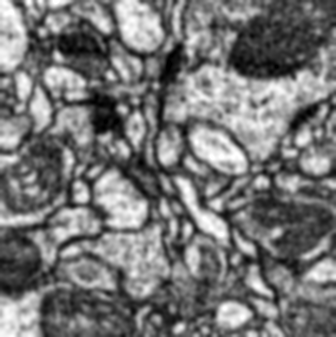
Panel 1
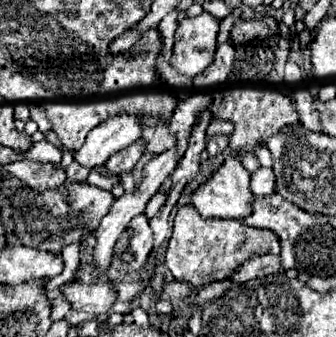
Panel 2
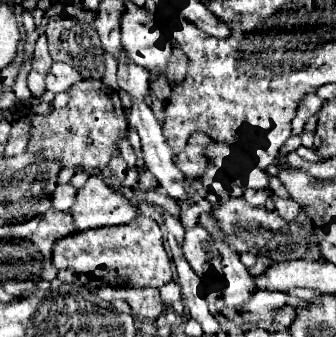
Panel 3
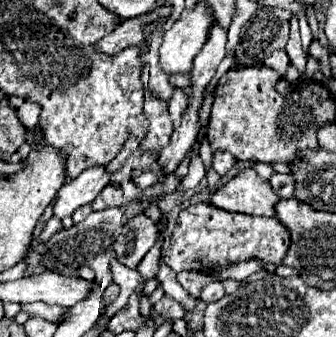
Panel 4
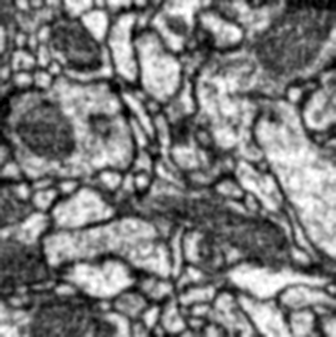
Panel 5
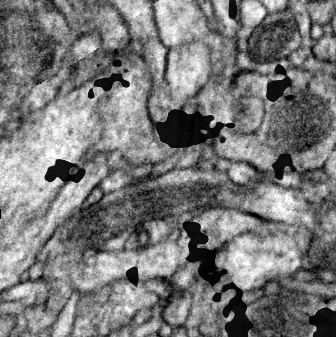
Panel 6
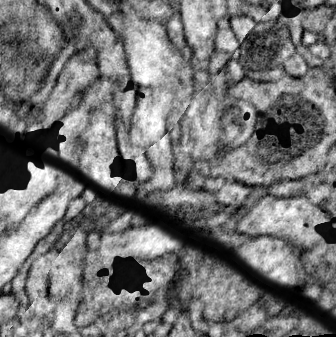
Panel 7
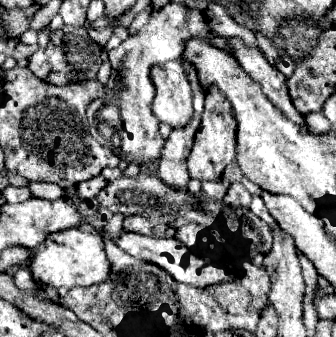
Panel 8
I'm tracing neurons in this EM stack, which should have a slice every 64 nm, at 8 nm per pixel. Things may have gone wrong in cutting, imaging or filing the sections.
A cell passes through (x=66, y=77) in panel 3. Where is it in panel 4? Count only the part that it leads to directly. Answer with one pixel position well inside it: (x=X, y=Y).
(x=279, y=61)

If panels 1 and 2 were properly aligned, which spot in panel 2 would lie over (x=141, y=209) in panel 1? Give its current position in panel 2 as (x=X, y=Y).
(x=194, y=197)

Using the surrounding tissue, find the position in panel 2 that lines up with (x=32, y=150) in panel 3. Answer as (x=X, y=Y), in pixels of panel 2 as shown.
(x=303, y=132)

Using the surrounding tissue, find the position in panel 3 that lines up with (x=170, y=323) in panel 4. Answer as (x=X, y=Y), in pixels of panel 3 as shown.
(x=167, y=335)

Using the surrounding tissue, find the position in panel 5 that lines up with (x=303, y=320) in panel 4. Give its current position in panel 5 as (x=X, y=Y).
(x=34, y=332)

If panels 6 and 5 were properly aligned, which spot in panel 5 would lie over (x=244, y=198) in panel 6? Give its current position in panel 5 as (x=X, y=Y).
(x=103, y=207)

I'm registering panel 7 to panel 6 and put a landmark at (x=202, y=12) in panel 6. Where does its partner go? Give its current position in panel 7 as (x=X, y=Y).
(x=174, y=46)

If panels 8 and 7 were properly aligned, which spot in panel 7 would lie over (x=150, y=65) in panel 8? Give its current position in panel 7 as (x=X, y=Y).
(x=168, y=91)

